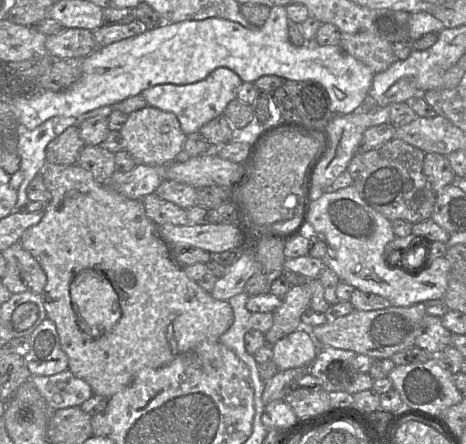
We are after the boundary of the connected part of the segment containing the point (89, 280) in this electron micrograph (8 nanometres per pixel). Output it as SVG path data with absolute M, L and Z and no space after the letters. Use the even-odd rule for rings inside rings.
M93 269L80 271L70 284L78 325L88 336L100 337L119 322L119 298L106 276Z

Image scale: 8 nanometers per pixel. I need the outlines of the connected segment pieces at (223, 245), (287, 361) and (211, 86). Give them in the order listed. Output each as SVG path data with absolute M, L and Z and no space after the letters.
M234 224L158 226L159 235L170 246L189 246L209 253L236 250L240 236Z
M300 328L273 345L272 361L278 370L311 366L319 352L319 345L309 329Z
M220 67L205 79L187 85L162 84L144 90L141 95L147 106L173 113L179 120L185 135L198 132L199 129L215 117L223 114L228 103L237 98L242 84L240 77L232 70Z

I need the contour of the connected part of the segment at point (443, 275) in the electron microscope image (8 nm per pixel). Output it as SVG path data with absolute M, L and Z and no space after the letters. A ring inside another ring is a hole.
M353 185L339 189L335 192L317 193L313 201L307 221L308 232L312 230L327 244L327 254L322 259L324 265L331 269L344 282L355 289L367 293L377 294L388 299L391 306L410 307L417 303L443 299L449 280L450 263L445 256L434 259L422 270L409 269L402 262L398 266L387 266L384 252L387 244L396 236L393 232L392 222L370 207L359 195Z

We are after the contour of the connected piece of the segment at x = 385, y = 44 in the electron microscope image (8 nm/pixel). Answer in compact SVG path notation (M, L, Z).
M372 32L341 33L340 47L344 52L369 67L374 74L385 71L396 61L393 43Z

